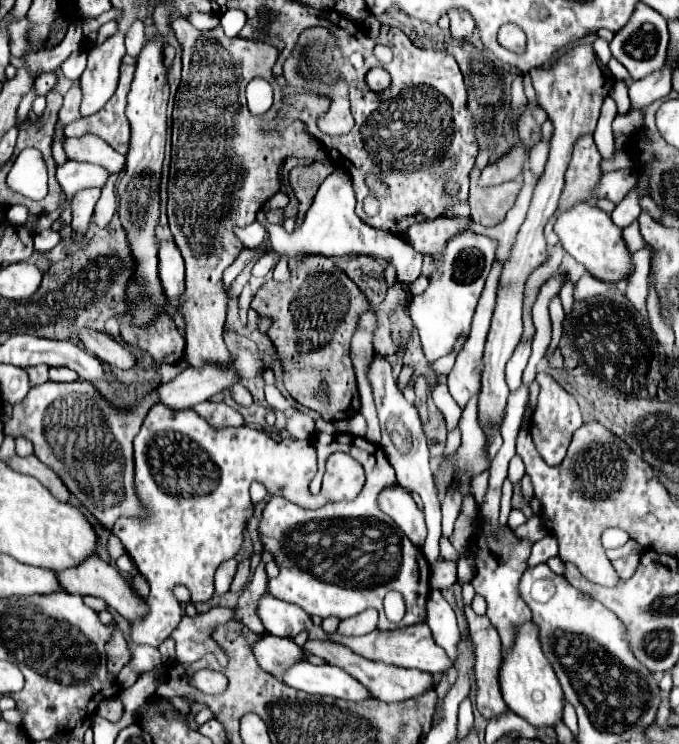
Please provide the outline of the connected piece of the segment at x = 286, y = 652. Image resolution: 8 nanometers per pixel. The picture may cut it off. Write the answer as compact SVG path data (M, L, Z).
M263 635L253 645L253 653L257 657L257 663L271 675L279 677L285 673L285 665L291 665L293 661L301 661L303 649L297 647L291 639L281 639L275 635Z

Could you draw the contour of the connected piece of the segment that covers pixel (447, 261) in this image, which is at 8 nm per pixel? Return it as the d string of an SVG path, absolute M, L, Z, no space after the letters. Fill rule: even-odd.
M465 231L447 243L447 251L441 257L433 257L437 271L429 279L431 283L427 291L421 293L419 297L413 297L409 303L409 313L417 327L417 335L421 339L425 359L429 363L433 363L443 355L449 355L457 339L469 333L471 319L473 319L477 301L481 297L485 279L489 275L489 269L493 265L497 245L499 243L495 239Z

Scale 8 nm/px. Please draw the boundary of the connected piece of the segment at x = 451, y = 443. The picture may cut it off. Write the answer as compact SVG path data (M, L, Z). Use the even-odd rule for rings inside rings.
M455 429L455 431L451 431L451 433L449 433L449 437L447 437L447 449L445 449L443 458L447 459L453 455L453 453L457 451L459 443L461 443L461 435L459 435L459 429Z

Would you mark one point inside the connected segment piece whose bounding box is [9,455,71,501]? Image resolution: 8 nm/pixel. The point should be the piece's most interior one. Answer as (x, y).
(32, 466)

